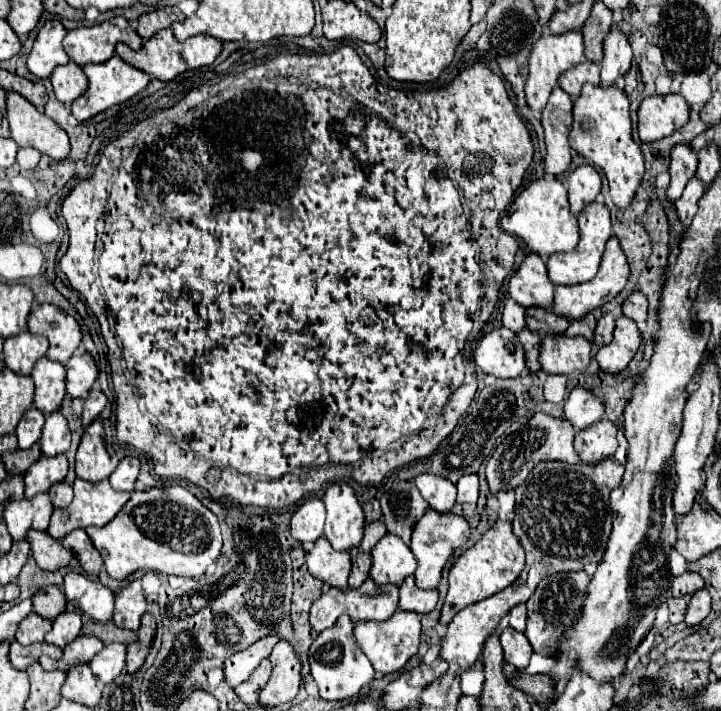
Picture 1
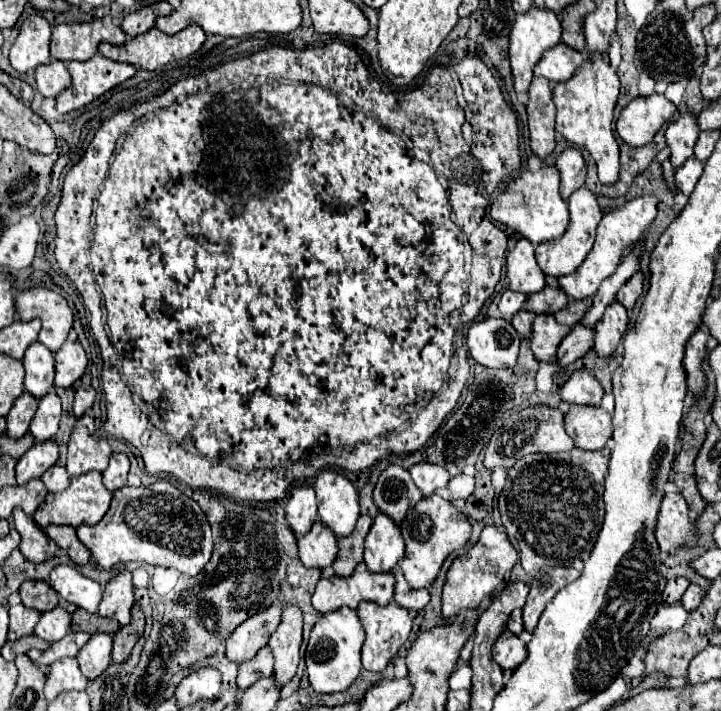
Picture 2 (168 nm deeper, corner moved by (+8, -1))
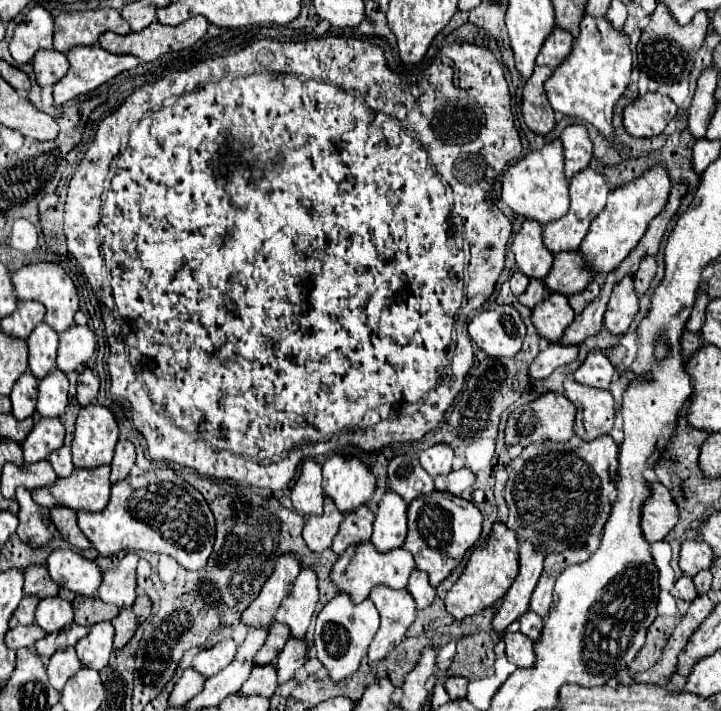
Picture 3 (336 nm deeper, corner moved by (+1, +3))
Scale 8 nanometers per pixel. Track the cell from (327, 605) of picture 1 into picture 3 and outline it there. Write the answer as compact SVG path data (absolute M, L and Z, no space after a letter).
M358 542L348 546L340 554L338 562L332 568L332 582L338 586L338 590L344 590L346 594L350 594L354 602L362 602L368 598L370 590L376 584L386 584L390 588L406 588L406 580L410 578L410 572L414 568L416 568L414 556L410 556L406 548L396 548L396 550L390 550L390 554L386 554L386 552L378 552L372 542Z

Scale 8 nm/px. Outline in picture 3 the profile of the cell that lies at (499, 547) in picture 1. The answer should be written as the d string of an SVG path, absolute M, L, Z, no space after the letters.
M494 522L488 540L474 548L464 572L460 574L460 578L456 580L452 590L446 594L446 610L456 620L462 620L466 616L474 616L474 614L490 608L494 602L498 602L506 594L506 590L512 586L516 576L518 576L516 534L510 528L506 528L502 522Z

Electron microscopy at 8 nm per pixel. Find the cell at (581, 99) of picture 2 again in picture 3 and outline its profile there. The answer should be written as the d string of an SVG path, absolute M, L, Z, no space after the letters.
M584 14L580 20L580 34L572 44L572 52L544 84L550 106L564 116L594 124L602 136L614 140L612 112L630 82L632 70L632 52L628 44L628 34L616 30L606 16Z

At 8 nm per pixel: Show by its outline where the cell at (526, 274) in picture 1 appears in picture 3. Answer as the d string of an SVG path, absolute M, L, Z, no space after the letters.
M524 220L520 232L512 240L512 252L518 268L530 278L546 278L552 268L554 254L542 242L542 226L536 220Z

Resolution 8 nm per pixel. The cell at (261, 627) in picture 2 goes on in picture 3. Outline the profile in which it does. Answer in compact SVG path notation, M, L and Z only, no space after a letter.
M294 554L278 556L278 564L274 566L272 576L262 584L262 592L258 598L242 612L242 622L248 626L266 626L274 620L278 604L282 596L290 592L290 584L300 572L300 562Z

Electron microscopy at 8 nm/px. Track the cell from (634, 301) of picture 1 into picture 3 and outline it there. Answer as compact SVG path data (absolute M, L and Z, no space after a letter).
M648 256L648 258L640 264L638 272L634 274L634 286L636 286L636 292L638 292L640 296L648 290L648 286L650 286L650 282L652 282L654 276L656 276L656 258L654 258L654 256Z

